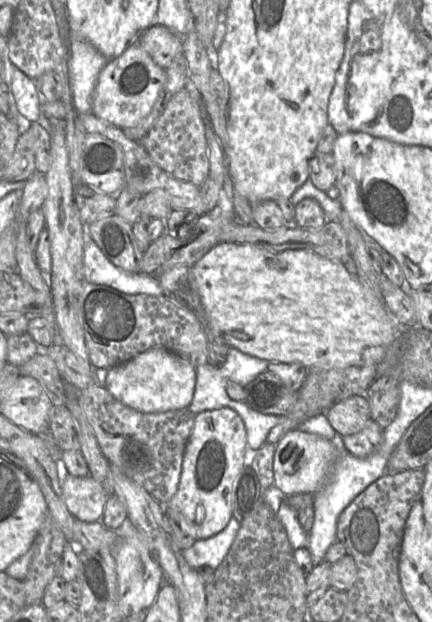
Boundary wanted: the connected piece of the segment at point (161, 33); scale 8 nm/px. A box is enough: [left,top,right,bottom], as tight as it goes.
[139,26,183,69]

